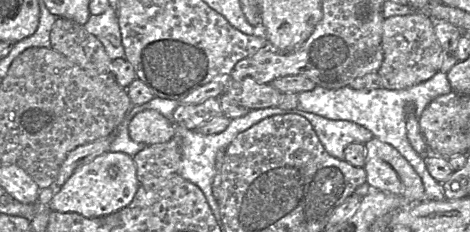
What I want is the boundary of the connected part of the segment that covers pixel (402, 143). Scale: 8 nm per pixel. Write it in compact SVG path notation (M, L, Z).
M438 71L430 79L401 90L389 90L380 87L372 90L353 89L344 86L337 89L327 89L316 86L311 91L301 92L298 95L297 109L310 112L331 120L347 120L357 123L372 132L374 137L396 148L413 166L421 177L426 198L442 201L446 199L443 186L429 173L425 156L417 153L411 146L406 128L405 107L407 104L415 105L415 115L420 118L427 105L436 97L452 91L447 73Z

